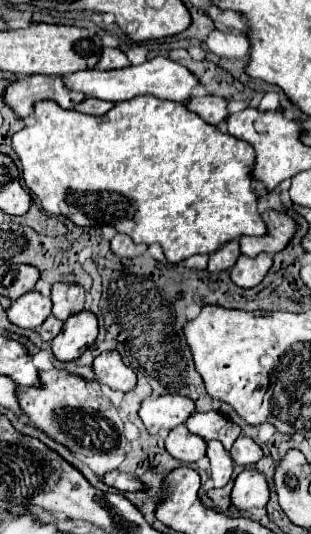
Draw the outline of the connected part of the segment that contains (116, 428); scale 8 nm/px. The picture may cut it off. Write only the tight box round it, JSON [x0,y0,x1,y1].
[17,369,127,455]

